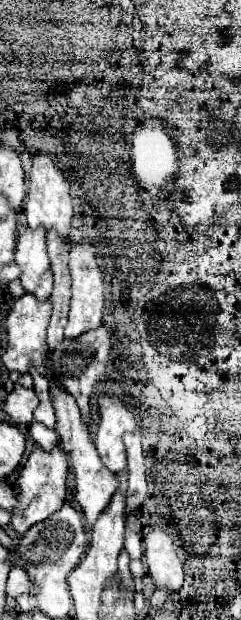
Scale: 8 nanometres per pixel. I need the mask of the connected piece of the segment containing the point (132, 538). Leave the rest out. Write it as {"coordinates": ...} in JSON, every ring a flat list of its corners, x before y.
{"coordinates":[[128,524,128,532,126,532,126,552,130,554,131,559,142,558,143,553,142,539]]}

